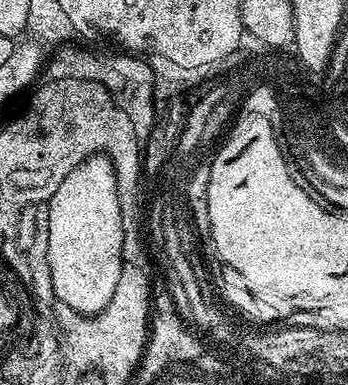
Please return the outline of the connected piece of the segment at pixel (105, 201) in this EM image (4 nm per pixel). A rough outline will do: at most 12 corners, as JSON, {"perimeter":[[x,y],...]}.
{"perimeter":[[91,153],[53,188],[48,269],[79,316],[116,293],[114,164]]}

